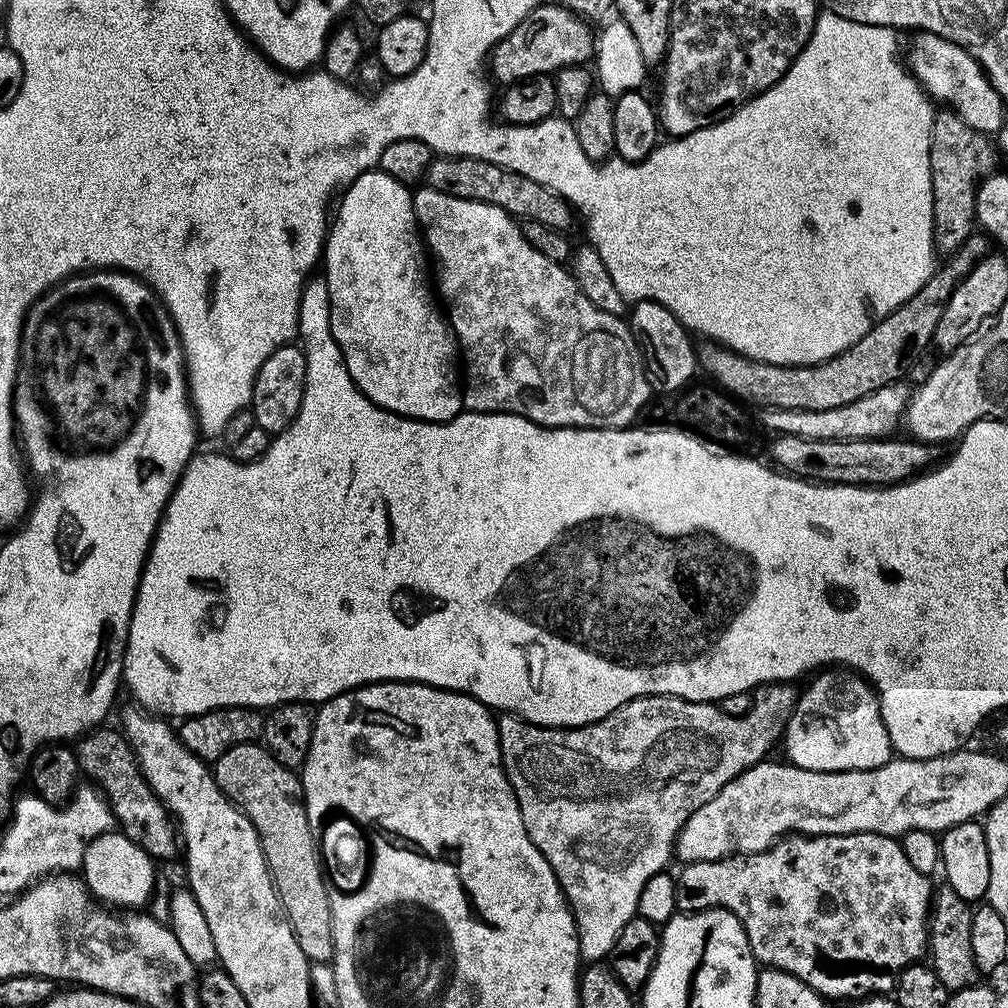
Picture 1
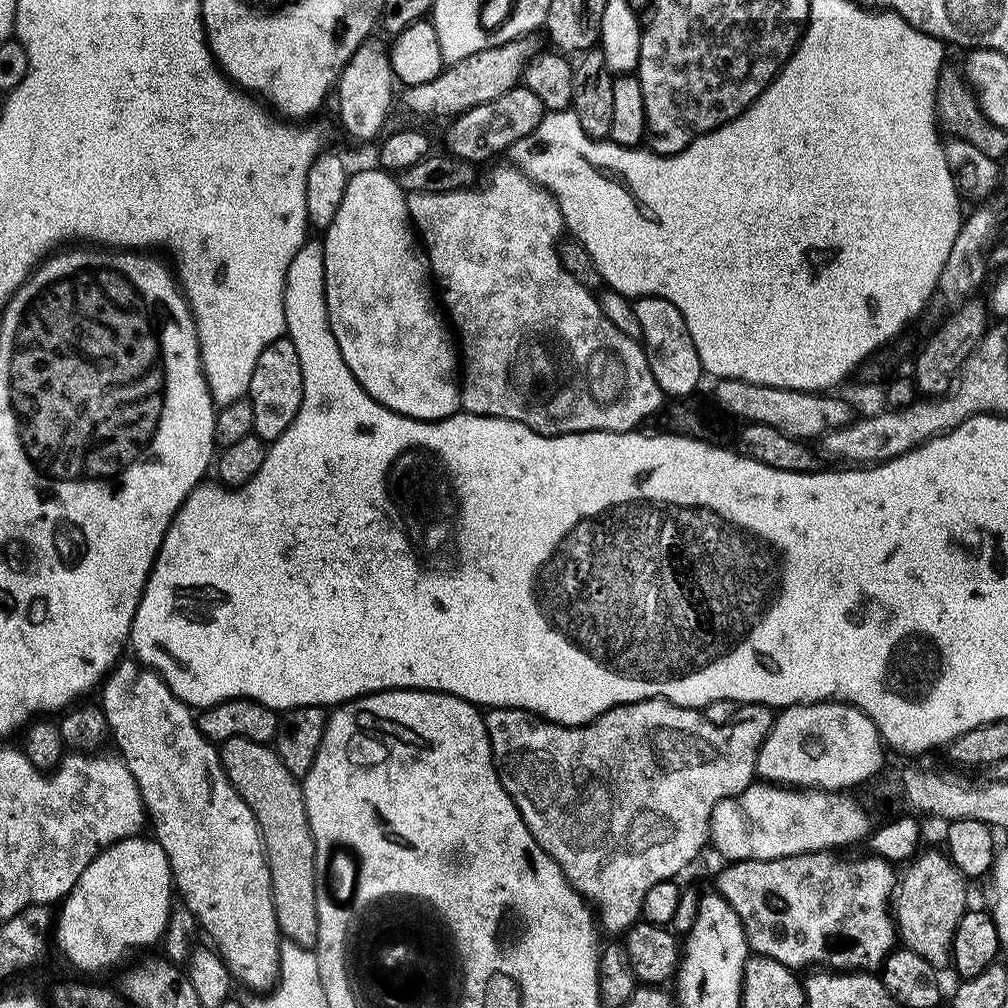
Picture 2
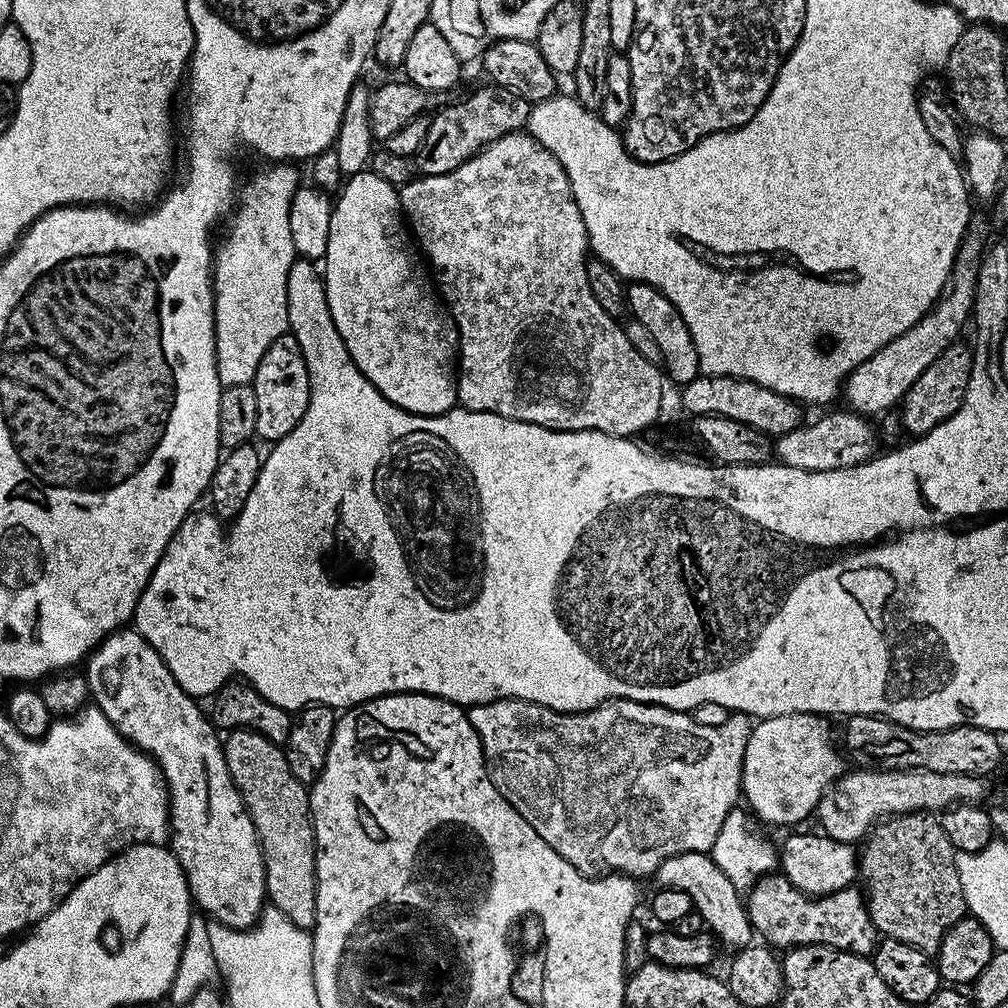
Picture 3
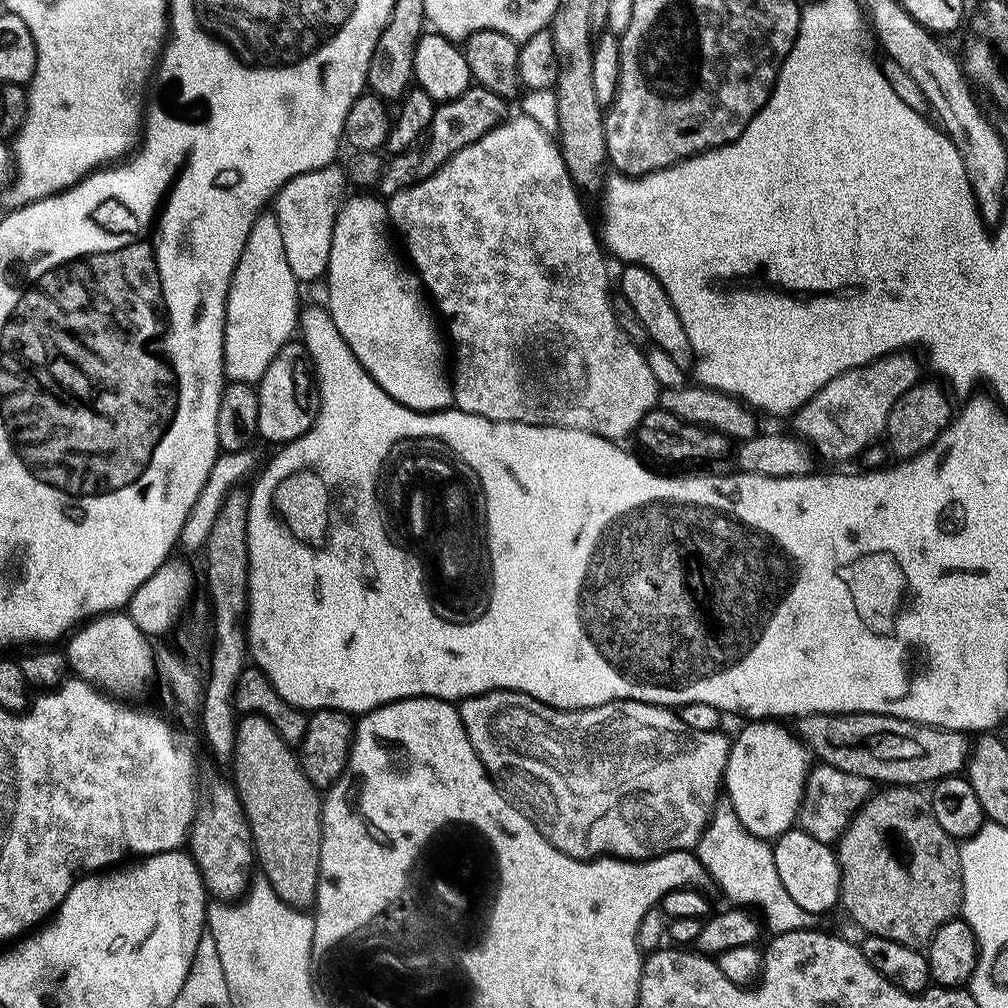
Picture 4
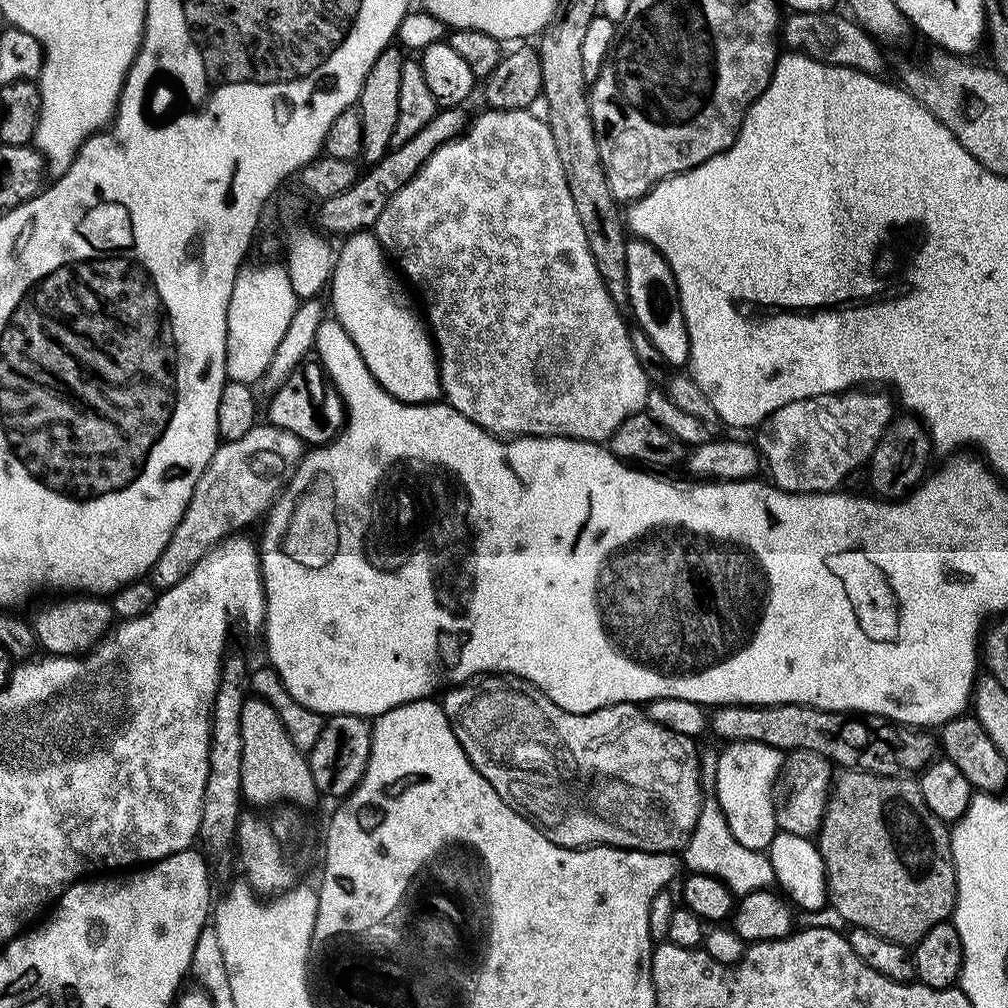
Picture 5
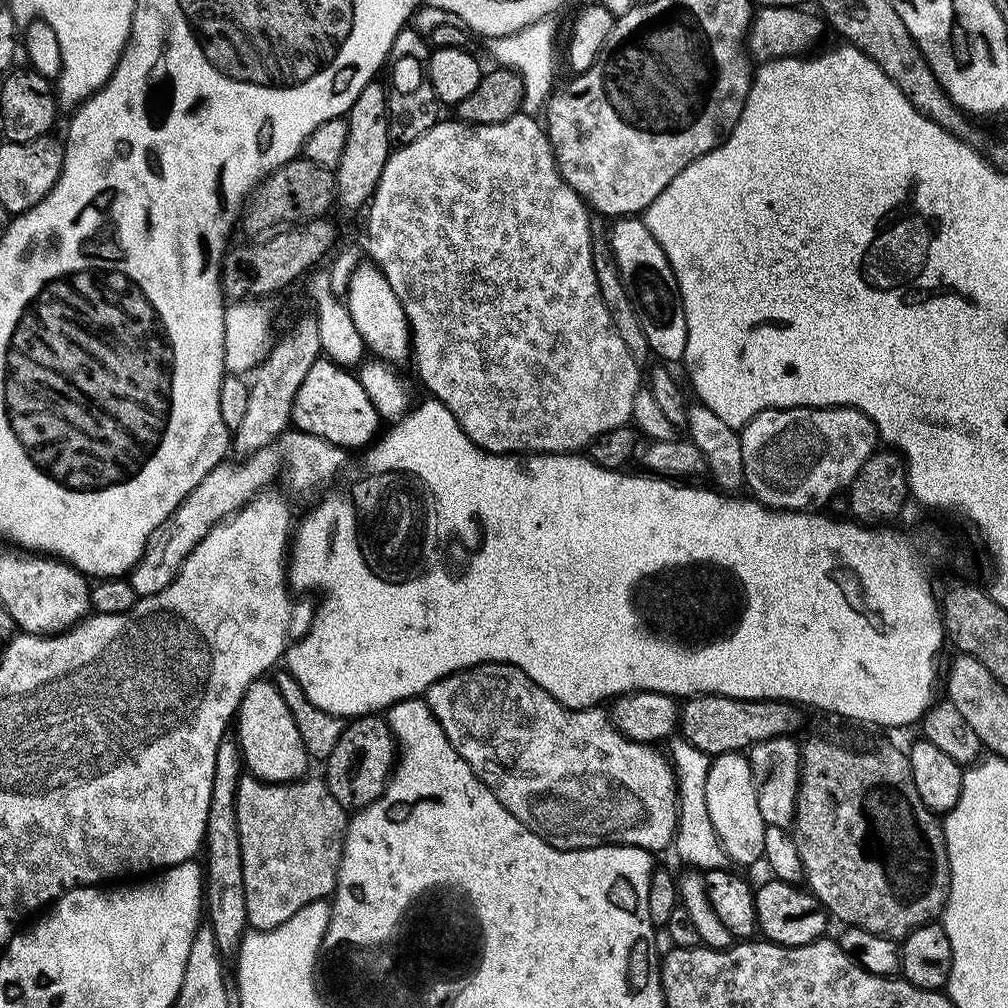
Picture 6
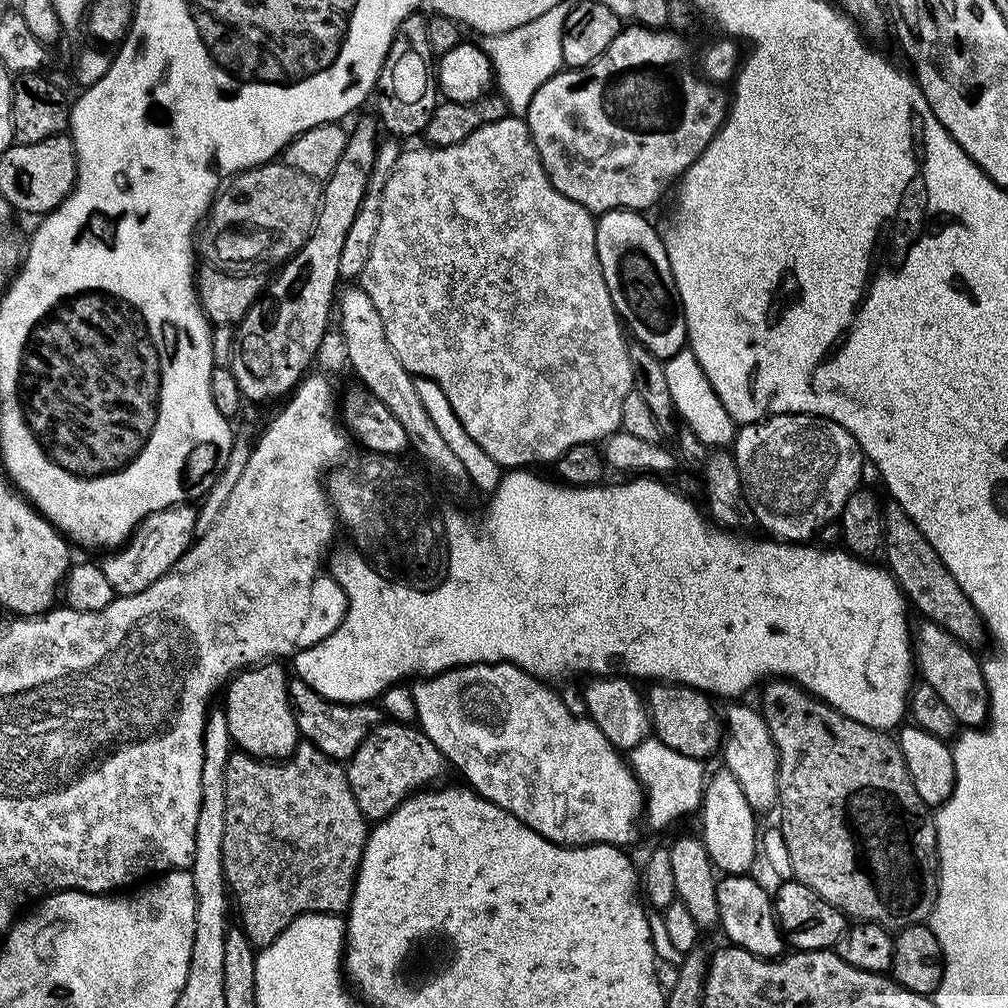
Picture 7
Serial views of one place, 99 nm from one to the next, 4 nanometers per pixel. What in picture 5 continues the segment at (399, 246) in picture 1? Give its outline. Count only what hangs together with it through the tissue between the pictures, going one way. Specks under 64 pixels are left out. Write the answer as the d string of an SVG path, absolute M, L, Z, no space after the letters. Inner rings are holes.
M375 231L355 232L352 236L343 237L341 244L344 245L335 253L335 267L330 281L331 315L346 330L346 334L350 334L354 346L358 346L358 354L362 354L370 374L394 399L401 400L404 404L430 404L439 401L442 396L440 361L430 329L422 319L421 313L419 311L416 313L412 309L412 304L404 293L405 285L390 267L385 250L378 242Z

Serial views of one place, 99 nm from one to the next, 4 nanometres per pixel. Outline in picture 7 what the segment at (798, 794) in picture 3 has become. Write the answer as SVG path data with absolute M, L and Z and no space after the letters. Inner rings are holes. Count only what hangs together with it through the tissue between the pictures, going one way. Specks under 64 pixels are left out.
M725 768L719 771L713 777L711 775L705 783L700 809L700 817L702 816L700 840L715 869L729 875L745 875L751 869L749 867L755 858L758 858L757 817L746 802L737 779Z

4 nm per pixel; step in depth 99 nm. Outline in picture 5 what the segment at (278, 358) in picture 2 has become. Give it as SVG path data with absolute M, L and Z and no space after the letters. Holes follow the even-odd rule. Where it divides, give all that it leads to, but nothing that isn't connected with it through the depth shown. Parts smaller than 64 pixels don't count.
M305 359L297 368L290 374L288 378L271 393L272 401L268 404L267 423L278 426L282 430L290 430L290 434L294 434L300 440L303 440L305 445L319 446L328 443L344 427L346 413L344 411L344 403L340 400L340 395L337 394L336 388L329 380L324 368L315 359Z

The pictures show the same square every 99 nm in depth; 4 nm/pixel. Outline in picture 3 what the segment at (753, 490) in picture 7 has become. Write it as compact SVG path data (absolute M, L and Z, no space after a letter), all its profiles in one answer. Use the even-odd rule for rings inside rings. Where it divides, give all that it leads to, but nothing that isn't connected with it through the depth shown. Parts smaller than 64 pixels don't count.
M975 230L969 231L960 243L946 286L932 309L918 322L914 322L914 326L910 326L906 334L898 334L898 338L886 342L886 346L870 354L870 358L866 358L866 362L859 364L848 375L848 379L843 381L842 396L843 399L848 399L847 407L851 411L876 418L889 409L895 409L903 400L906 390L910 390L910 386L914 386L914 382L922 378L926 366L930 366L930 362L934 362L934 358L938 358L942 350L961 339L960 331L963 330L964 323L969 323L976 301L976 279L985 247L986 239L984 240L983 234Z

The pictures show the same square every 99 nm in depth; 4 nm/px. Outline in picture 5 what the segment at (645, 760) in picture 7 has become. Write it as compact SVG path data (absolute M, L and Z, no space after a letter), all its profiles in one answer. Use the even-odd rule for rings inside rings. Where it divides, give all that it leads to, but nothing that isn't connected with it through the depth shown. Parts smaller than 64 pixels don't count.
M706 748L701 751L700 785L704 798L700 804L698 822L682 850L682 862L691 872L706 873L719 878L739 898L760 888L769 889L775 883L775 878L767 853L740 844L727 824L715 792L718 755L717 749Z

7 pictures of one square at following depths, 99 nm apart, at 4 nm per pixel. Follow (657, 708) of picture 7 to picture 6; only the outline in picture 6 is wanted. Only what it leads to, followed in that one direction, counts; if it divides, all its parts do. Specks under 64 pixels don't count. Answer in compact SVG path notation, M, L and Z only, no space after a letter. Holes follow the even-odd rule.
M701 694L685 699L679 709L678 732L713 758L727 752L743 753L770 738L792 736L800 728L801 709L786 700L735 700Z

